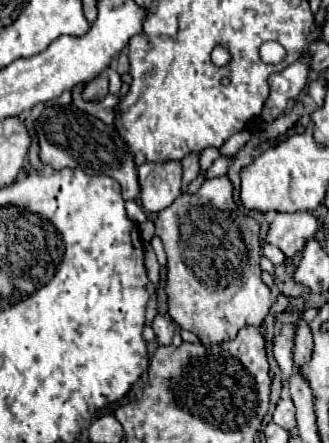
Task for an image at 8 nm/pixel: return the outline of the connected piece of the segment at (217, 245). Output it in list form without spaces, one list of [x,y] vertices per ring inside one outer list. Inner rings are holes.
[[[228,176],[206,178],[196,194],[184,192],[172,206],[154,218],[156,236],[162,240],[168,256],[168,276],[164,292],[168,296],[168,314],[182,328],[200,336],[204,346],[234,340],[246,326],[260,326],[274,302],[268,286],[260,278],[260,224],[246,216],[234,202],[234,186]]]

